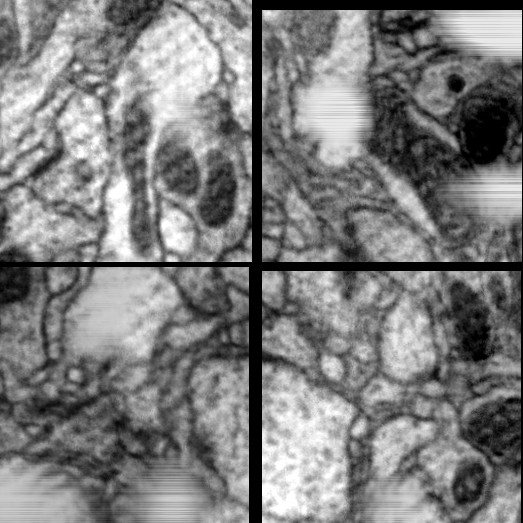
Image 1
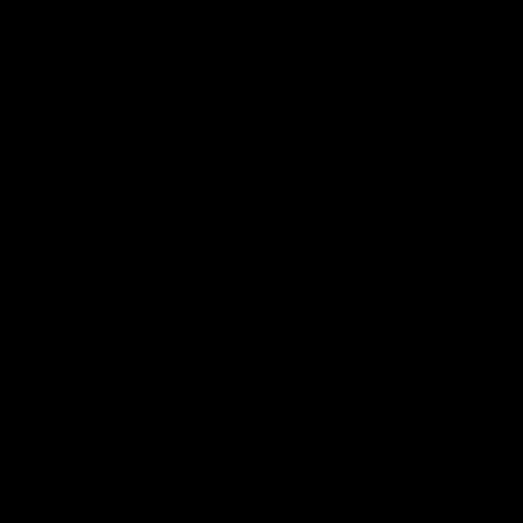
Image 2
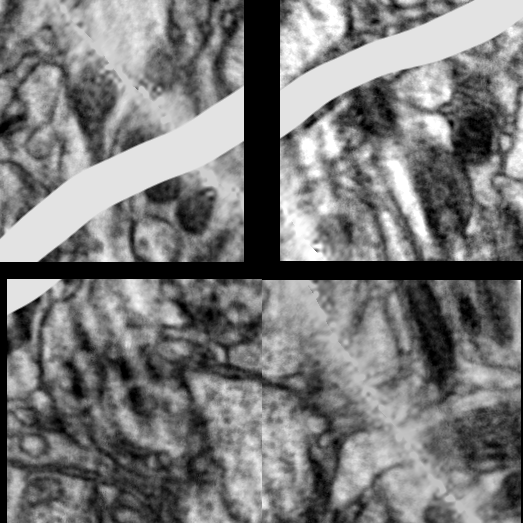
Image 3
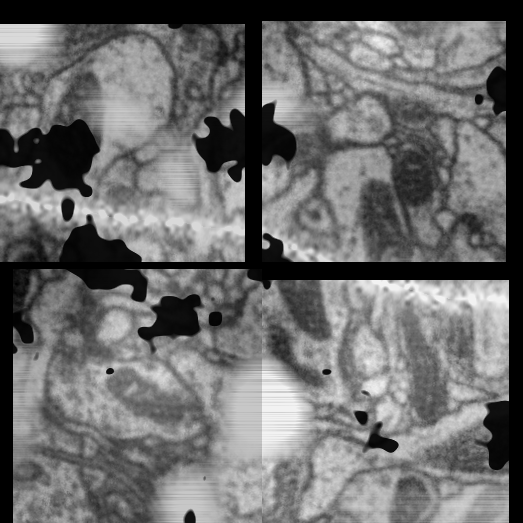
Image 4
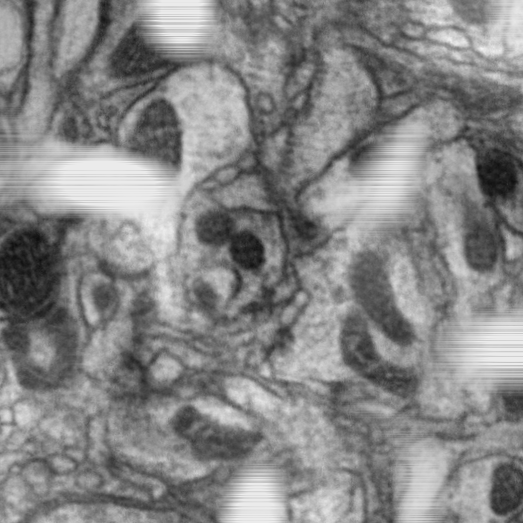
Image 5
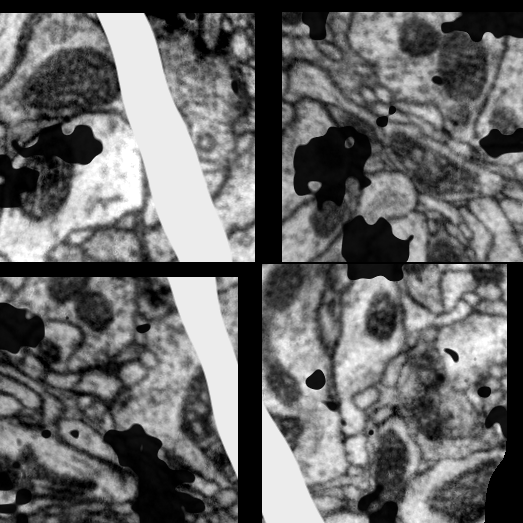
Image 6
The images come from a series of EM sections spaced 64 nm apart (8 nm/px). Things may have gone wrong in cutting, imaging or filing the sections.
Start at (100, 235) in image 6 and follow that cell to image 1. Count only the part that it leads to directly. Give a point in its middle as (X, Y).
(267, 175)

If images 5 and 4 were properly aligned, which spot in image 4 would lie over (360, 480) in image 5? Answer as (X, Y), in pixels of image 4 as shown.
(263, 473)

